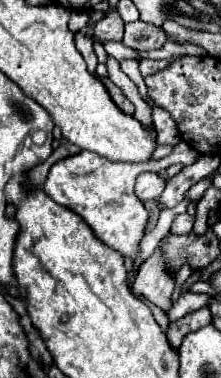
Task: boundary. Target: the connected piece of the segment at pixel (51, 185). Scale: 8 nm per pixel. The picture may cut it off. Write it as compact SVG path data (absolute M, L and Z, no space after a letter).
M178 142L168 156L160 160L150 160L141 163L121 163L106 160L98 156L96 152L82 150L80 154L68 156L58 160L48 174L48 180L44 182L44 192L58 202L60 206L70 208L78 216L86 220L86 224L92 228L92 232L112 250L120 252L122 256L134 258L138 252L138 242L144 236L144 226L148 220L148 212L144 210L142 202L134 194L134 182L136 176L142 172L153 171L159 173L174 164L190 166L196 162L198 152L188 146L186 142Z

